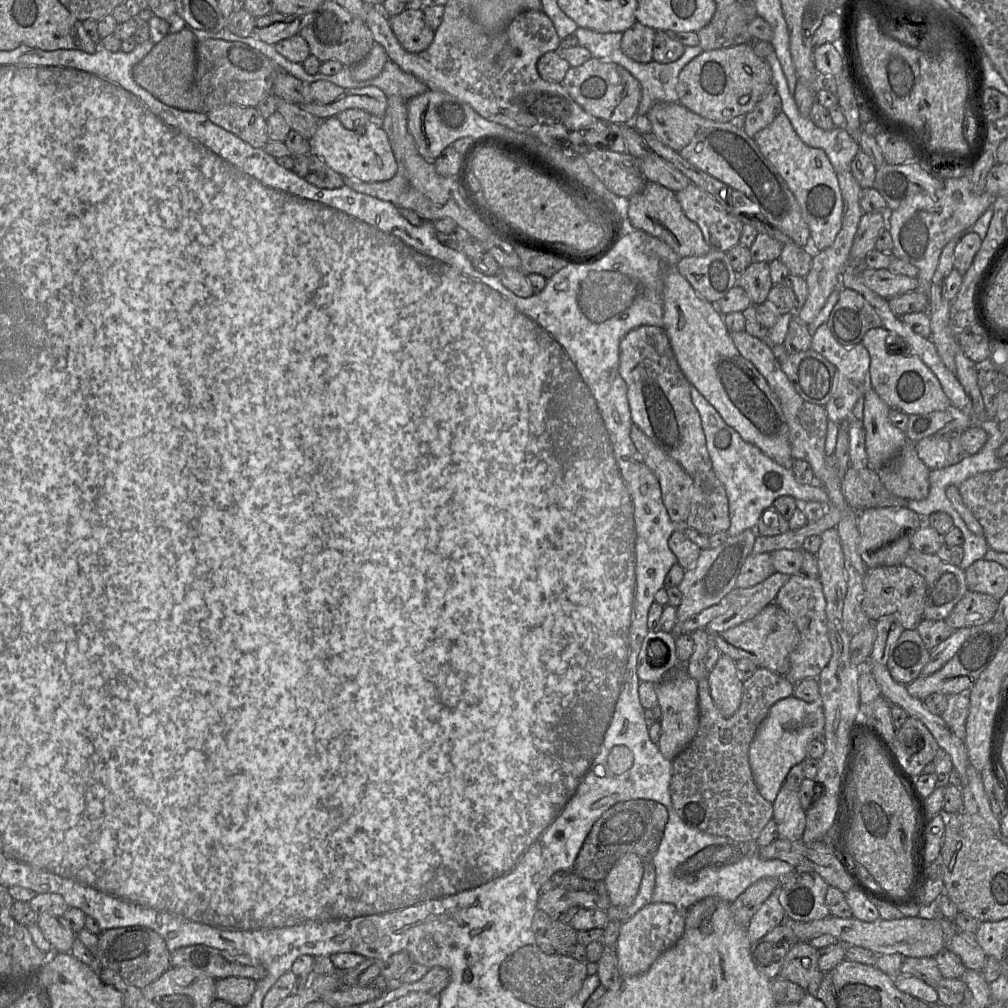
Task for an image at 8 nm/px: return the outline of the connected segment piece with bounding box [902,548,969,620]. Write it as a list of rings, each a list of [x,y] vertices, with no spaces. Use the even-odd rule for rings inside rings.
[[[911,548],[902,564],[919,573],[926,581],[924,619],[946,620],[956,604],[969,591],[965,571],[960,566],[942,561],[936,554],[922,553]]]

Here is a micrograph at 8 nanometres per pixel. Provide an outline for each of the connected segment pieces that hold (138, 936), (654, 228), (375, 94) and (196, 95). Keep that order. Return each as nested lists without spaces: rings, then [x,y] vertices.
[[[140,925],[101,931],[95,958],[101,967],[116,972],[127,983],[140,989],[156,981],[171,967],[165,940],[154,930]]]
[[[647,181],[640,192],[623,200],[622,208],[629,229],[642,230],[659,238],[670,246],[680,258],[703,256],[711,250],[698,225],[688,219],[682,211],[675,192],[658,183]]]
[[[317,81],[305,84],[303,101],[298,105],[319,120],[337,117],[351,108],[383,117],[387,100],[386,94],[377,87],[343,88],[328,81]]]
[[[188,29],[167,34],[132,68],[134,81],[164,104],[177,109],[202,112],[202,98],[195,84],[198,41]]]

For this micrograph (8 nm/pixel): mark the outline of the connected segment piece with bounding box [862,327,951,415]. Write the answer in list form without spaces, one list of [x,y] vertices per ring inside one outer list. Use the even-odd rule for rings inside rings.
[[[885,327],[872,328],[865,333],[862,343],[870,355],[872,388],[890,408],[900,409],[908,415],[951,409],[951,401],[936,375],[917,354],[910,354],[912,348],[897,332],[890,332]]]

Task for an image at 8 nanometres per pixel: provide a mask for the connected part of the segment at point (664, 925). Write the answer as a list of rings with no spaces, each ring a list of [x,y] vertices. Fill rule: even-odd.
[[[649,903],[631,918],[620,924],[619,937],[615,944],[619,972],[623,977],[643,974],[668,949],[682,937],[686,911],[669,903]]]

